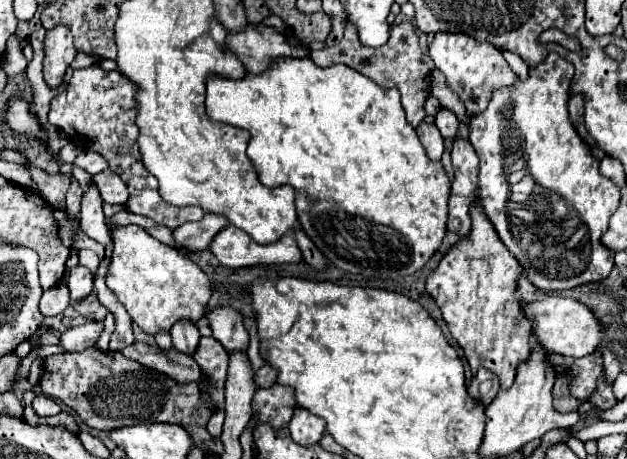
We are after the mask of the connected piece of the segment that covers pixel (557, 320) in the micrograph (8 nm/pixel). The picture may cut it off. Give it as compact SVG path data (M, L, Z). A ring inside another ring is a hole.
M544 295L544 297L540 297L540 301L530 303L524 309L524 315L534 325L532 331L534 331L536 339L550 353L568 355L568 357L586 357L590 353L594 353L600 347L600 343L604 341L604 337L606 337L604 325L594 315L594 311L590 307L586 307L584 303L576 301L576 299L562 299L562 297Z

